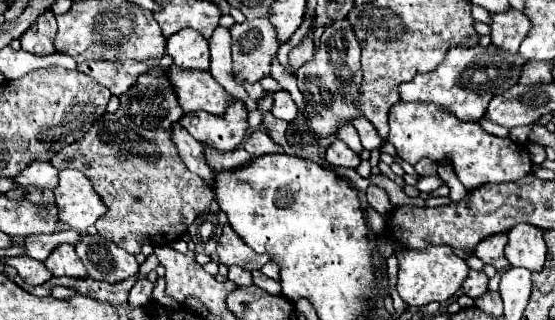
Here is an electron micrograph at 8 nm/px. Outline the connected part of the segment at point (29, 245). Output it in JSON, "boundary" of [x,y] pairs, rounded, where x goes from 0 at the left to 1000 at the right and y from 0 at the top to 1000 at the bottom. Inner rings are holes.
{"boundary":[[[97,722],[97,728],[83,728],[83,734],[50,734],[47,741],[47,784],[54,803],[79,816],[105,766],[126,759],[137,766],[144,747],[144,728],[137,722]]]}

